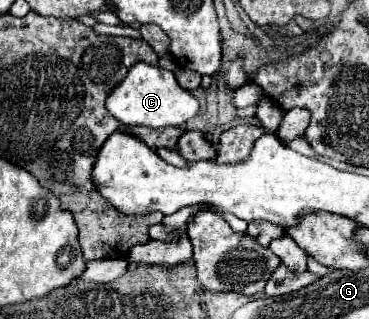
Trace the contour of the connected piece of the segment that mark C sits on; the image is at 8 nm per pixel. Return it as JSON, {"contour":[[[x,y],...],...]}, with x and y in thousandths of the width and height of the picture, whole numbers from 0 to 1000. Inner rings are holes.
{"contour":[[[369,197],[347,223],[341,248],[293,298],[287,335],[331,392],[352,392],[352,398],[358,392],[396,392],[396,398],[466,392],[466,398],[488,398],[537,354],[542,323],[515,285],[504,285],[482,266],[466,223],[450,223],[439,210]]]}

